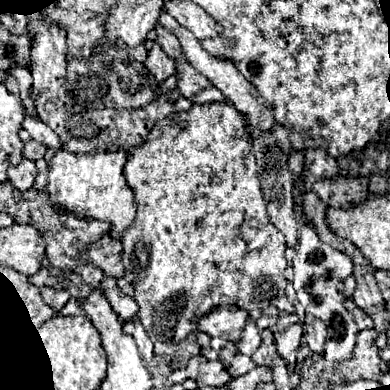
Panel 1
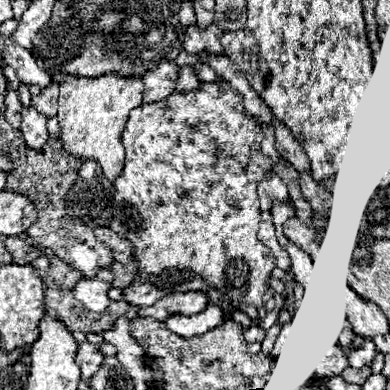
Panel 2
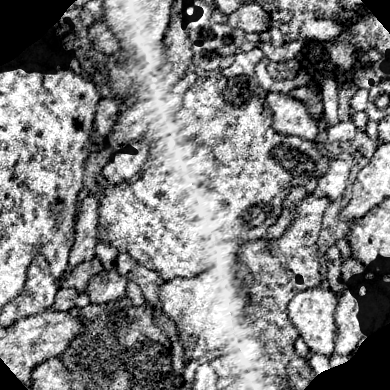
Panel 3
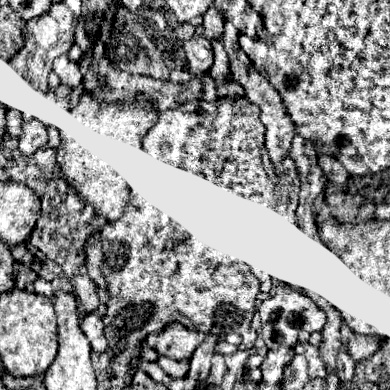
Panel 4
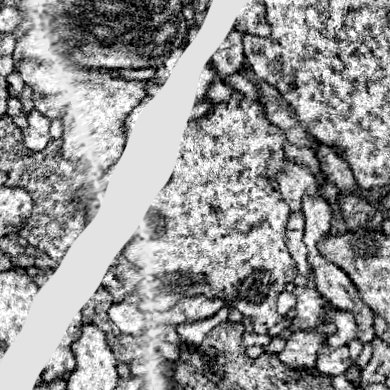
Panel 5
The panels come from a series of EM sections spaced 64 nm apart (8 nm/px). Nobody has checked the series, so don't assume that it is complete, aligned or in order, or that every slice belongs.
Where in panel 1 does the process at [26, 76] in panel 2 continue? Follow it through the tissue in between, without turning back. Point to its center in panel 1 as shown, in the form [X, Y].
[41, 131]

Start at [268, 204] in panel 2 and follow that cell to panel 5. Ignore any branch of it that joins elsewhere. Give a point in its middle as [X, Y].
[297, 183]

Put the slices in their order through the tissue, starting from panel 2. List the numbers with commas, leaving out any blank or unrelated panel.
2, 5, 3, 4, 1

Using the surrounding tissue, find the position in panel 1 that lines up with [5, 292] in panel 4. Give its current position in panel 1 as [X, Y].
[40, 322]

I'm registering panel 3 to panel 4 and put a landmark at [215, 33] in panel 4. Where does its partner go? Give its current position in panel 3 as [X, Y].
[72, 289]

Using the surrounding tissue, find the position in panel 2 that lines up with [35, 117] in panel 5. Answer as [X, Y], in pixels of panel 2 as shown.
[31, 116]

